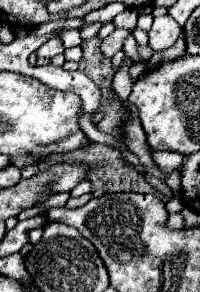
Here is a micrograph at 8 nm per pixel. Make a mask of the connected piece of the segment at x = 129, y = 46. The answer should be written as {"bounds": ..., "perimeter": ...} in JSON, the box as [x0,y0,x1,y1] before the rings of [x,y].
{"bounds":[123,34,140,63],"perimeter":[[[133,34],[129,35],[126,38],[124,42],[123,50],[125,51],[125,54],[130,58],[130,60],[132,60],[132,63],[136,63],[140,61],[140,57],[138,55],[138,49],[136,46],[136,40]]]}

